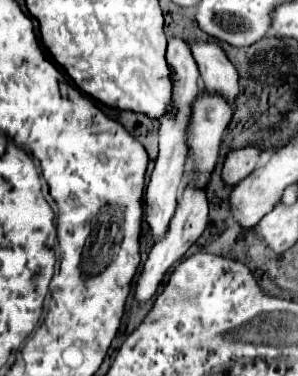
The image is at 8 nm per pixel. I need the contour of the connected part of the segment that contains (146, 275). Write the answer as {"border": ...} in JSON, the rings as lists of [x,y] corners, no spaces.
{"border":[[[189,181],[189,185],[185,185],[183,191],[181,191],[181,197],[177,201],[177,209],[175,209],[175,215],[173,215],[173,219],[171,219],[171,223],[167,227],[167,233],[153,245],[153,249],[149,253],[149,259],[147,259],[147,263],[143,267],[143,273],[139,275],[137,291],[135,291],[135,299],[139,303],[145,303],[145,301],[149,301],[155,295],[165,271],[171,265],[175,265],[177,261],[181,261],[181,257],[187,253],[187,249],[199,239],[199,235],[207,227],[207,221],[209,221],[207,215],[209,215],[209,207],[207,207],[205,187],[199,187],[193,181]]]}

